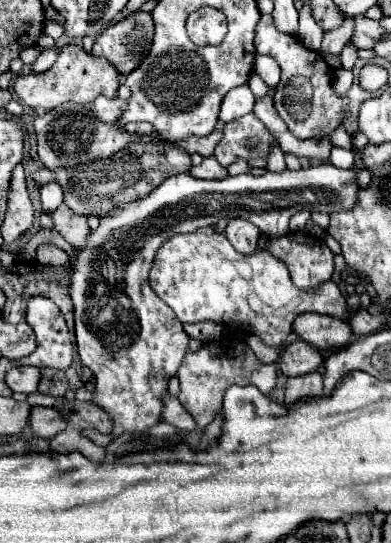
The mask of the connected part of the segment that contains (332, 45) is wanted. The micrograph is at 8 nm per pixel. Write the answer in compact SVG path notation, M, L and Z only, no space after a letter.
M346 20L342 26L325 32L322 40L322 52L340 54L342 48L348 44L350 36L354 32L354 26L350 20Z

